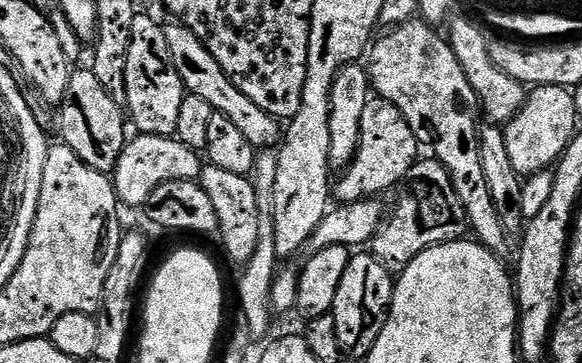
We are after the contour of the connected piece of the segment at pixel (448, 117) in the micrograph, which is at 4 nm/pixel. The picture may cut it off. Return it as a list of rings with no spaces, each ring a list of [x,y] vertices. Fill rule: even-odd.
[[[415,18],[382,34],[386,36],[380,37],[381,35],[379,35],[373,41],[368,52],[370,82],[373,91],[381,99],[396,106],[396,110],[400,110],[400,114],[404,114],[408,126],[412,126],[412,134],[416,134],[419,145],[423,149],[431,148],[434,151],[431,152],[433,159],[439,160],[448,170],[448,174],[452,178],[452,186],[466,211],[466,223],[473,239],[484,245],[495,256],[506,258],[510,252],[511,237],[507,233],[504,222],[496,214],[496,206],[492,200],[492,194],[488,190],[488,178],[484,174],[484,162],[480,158],[482,134],[480,123],[478,124],[478,116],[480,118],[478,95],[476,90],[472,90],[472,86],[464,74],[464,66],[460,66],[449,39],[443,33],[441,36],[438,32],[441,31],[437,27],[427,24],[421,18]]]

